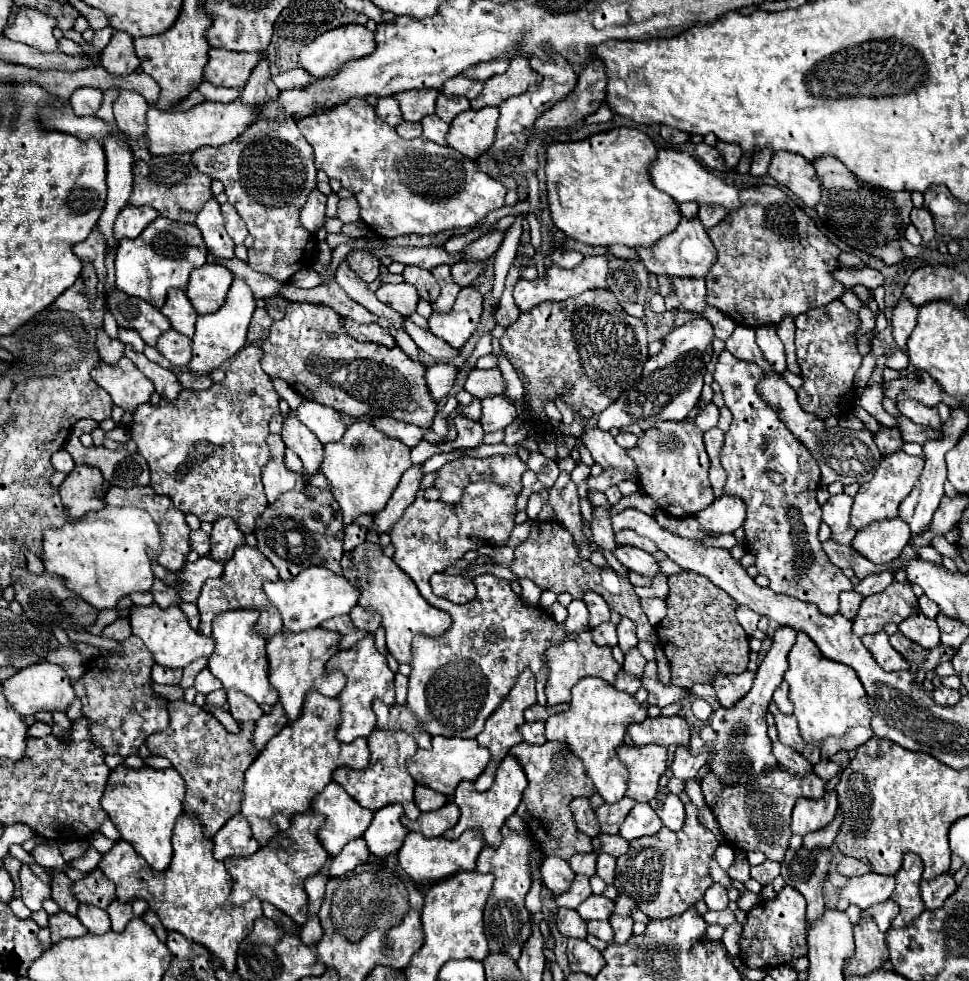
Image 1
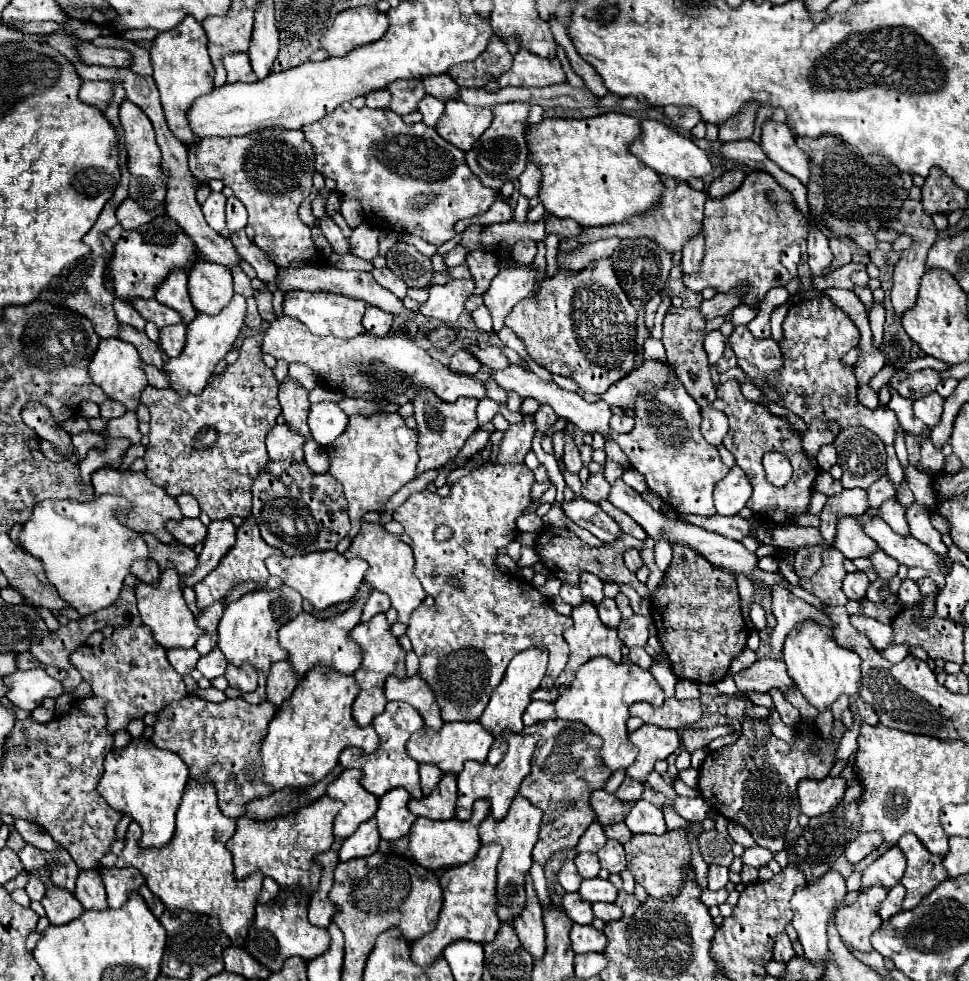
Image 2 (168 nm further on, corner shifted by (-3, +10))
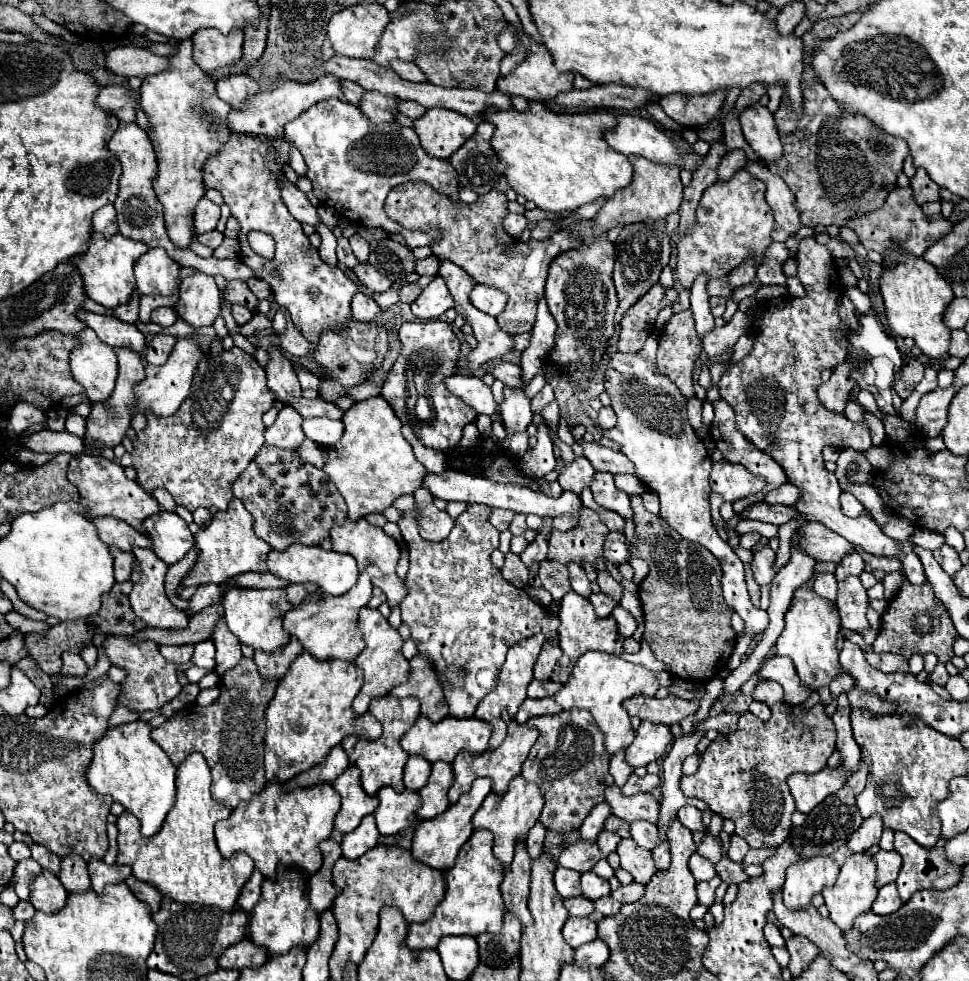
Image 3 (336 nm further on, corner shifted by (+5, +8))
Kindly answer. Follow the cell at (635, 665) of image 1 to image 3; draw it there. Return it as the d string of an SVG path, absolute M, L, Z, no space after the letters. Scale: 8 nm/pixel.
M620 604L612 610L612 616L614 616L616 622L618 622L618 630L620 630L620 634L622 634L624 638L630 638L630 636L634 634L636 626L638 626L638 622L634 620L634 616L632 616L628 610L624 610Z

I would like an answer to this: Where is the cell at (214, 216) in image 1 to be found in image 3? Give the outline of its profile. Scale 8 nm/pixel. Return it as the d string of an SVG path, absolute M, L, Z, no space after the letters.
M202 198L196 206L196 218L194 218L194 230L196 234L212 232L220 220L220 206L210 202L208 198Z

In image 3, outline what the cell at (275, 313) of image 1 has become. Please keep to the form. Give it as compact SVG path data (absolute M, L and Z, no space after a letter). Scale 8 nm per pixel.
M230 280L224 288L224 294L222 294L228 302L232 304L242 304L246 306L250 312L258 312L258 298L250 292L250 288L246 286L246 282L242 280Z

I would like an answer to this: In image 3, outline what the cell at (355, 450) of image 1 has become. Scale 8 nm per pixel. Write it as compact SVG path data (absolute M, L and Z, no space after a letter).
M382 396L354 402L344 412L342 422L346 426L344 436L338 442L338 446L328 450L328 462L322 470L328 474L330 482L338 488L338 492L344 496L344 500L348 504L348 518L350 520L364 518L366 514L372 514L372 512L384 512L388 506L392 506L392 502L396 498L400 498L404 494L414 494L420 488L422 478L426 476L426 468L416 460L412 446L404 440L404 436L400 432L402 422L398 420L394 410L390 408L390 404Z

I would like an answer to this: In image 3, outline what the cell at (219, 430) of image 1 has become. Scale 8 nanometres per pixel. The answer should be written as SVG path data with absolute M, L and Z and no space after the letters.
M236 346L230 350L222 350L220 354L214 356L218 356L218 368L206 366L204 370L204 400L188 398L184 400L180 410L168 418L158 418L148 414L146 430L138 432L136 438L132 440L134 444L132 466L138 474L138 484L146 492L152 492L154 488L166 488L176 500L176 504L188 508L190 512L194 512L200 506L204 508L214 506L218 510L228 508L228 502L234 498L230 494L230 482L242 470L246 470L254 454L258 454L258 450L262 448L264 428L266 428L262 422L262 414L270 410L276 402L274 392L270 392L270 388L266 386L266 372L254 360L254 356L242 352Z

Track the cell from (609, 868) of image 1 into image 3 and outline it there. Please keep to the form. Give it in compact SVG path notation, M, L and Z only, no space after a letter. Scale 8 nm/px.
M602 830L602 832L600 832L600 836L598 836L598 846L600 846L600 850L602 850L604 858L606 858L608 854L616 852L618 842L620 842L620 836L618 836L618 834L608 832L608 830Z

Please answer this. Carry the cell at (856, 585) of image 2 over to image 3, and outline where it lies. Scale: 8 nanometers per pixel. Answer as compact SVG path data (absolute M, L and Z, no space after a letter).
M852 550L836 566L836 580L842 580L846 576L860 576L862 570L864 570L864 560L856 550Z

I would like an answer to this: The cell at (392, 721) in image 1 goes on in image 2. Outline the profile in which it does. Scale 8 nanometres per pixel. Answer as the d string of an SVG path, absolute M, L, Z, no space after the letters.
M418 674L414 678L406 678L406 680L398 680L394 676L386 678L384 694L386 694L388 702L408 702L408 704L412 704L420 712L420 716L424 718L424 724L428 728L432 728L432 730L442 728L444 722L440 718L434 694L430 692L430 688L422 682L422 678Z

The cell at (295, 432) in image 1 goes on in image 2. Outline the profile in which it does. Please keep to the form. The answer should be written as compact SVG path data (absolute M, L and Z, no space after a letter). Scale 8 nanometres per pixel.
M288 378L284 384L280 384L278 398L280 398L280 406L282 406L282 414L286 418L286 424L308 440L310 438L310 428L306 424L306 412L310 408L308 390Z

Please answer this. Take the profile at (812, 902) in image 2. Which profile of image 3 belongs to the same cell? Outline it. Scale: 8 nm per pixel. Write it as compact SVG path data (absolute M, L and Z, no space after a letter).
M832 856L802 858L786 870L786 882L782 886L784 902L790 908L806 908L816 892L826 886L834 886L840 866Z

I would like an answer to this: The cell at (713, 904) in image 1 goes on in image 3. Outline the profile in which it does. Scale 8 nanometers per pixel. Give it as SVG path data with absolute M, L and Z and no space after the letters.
M696 852L690 856L688 868L690 868L692 876L694 876L698 882L702 882L702 880L710 880L710 878L714 878L714 876L716 876L714 864L712 864L712 862L708 862L708 858L704 858L704 856L696 854Z

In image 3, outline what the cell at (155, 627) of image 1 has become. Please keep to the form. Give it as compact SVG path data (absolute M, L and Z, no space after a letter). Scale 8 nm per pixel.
M134 548L134 558L136 558L136 568L132 572L132 594L130 594L130 604L132 610L148 624L156 628L186 628L188 626L188 616L174 608L174 604L166 598L164 594L164 576L168 566L150 550L150 548Z

